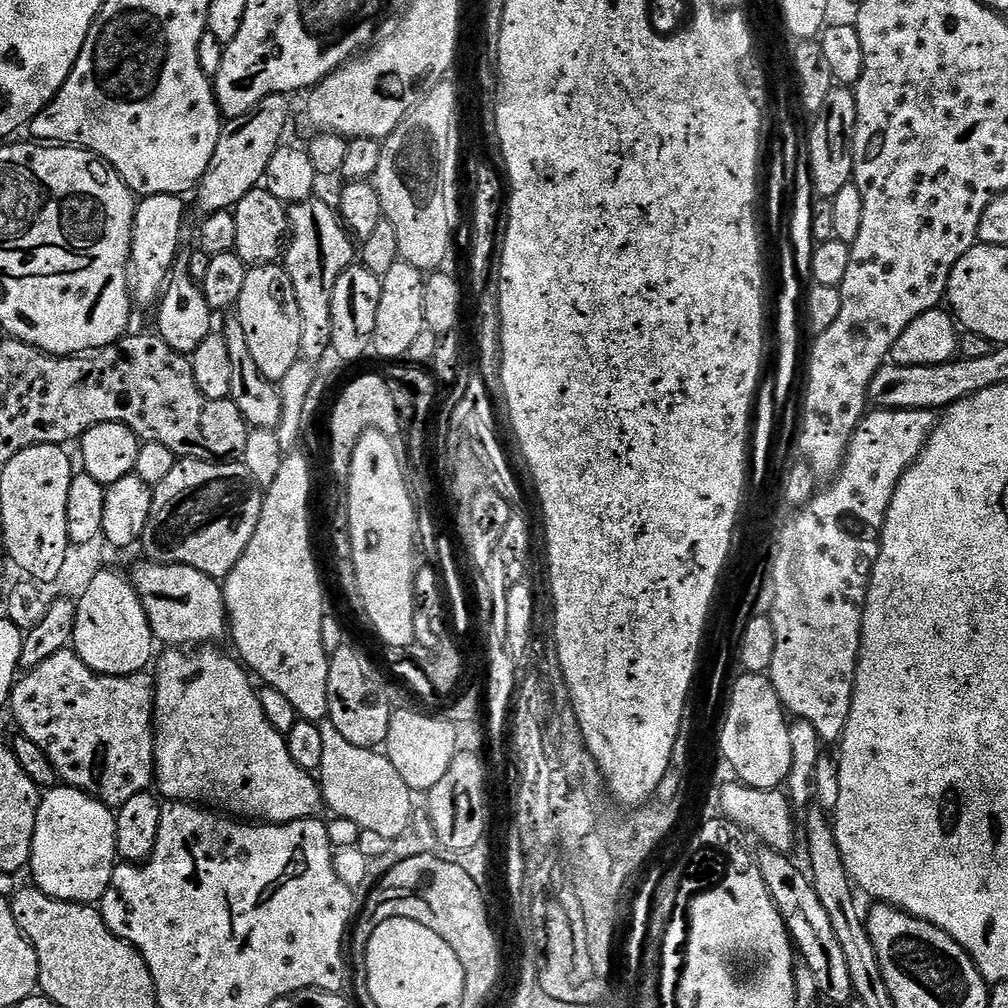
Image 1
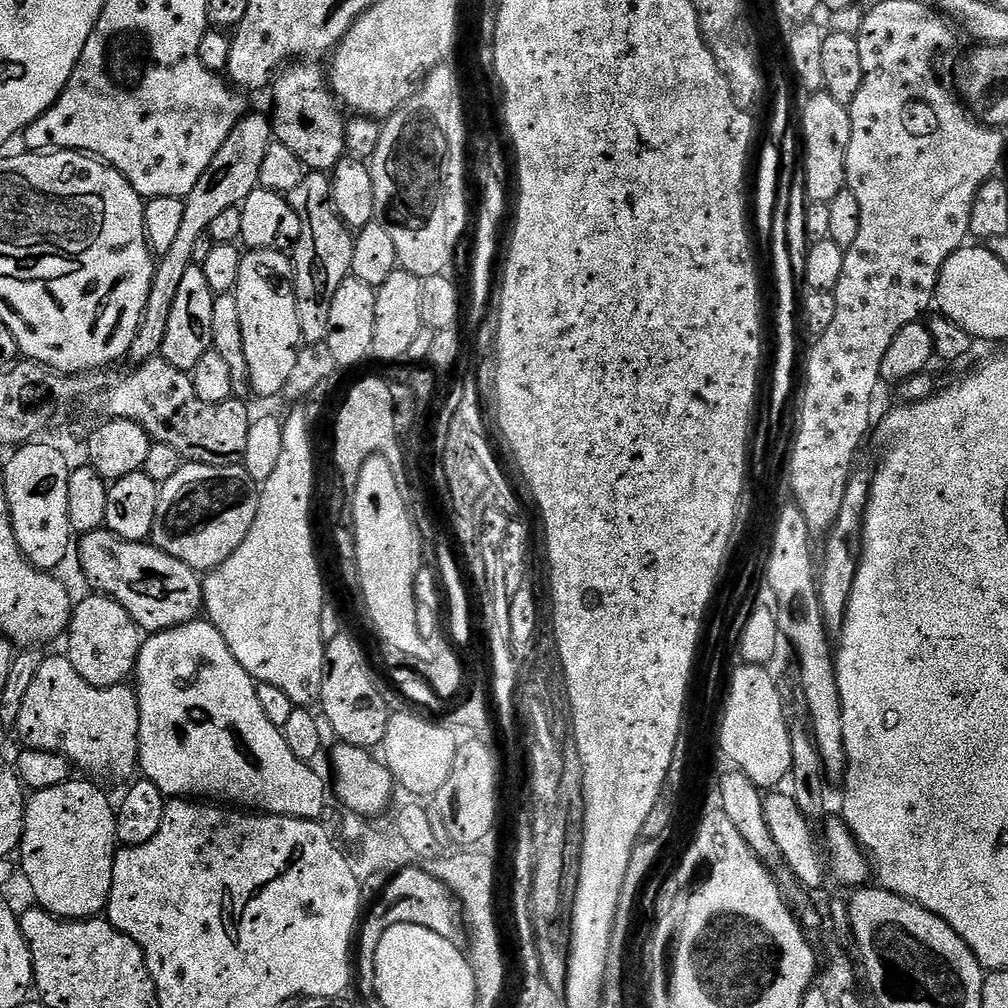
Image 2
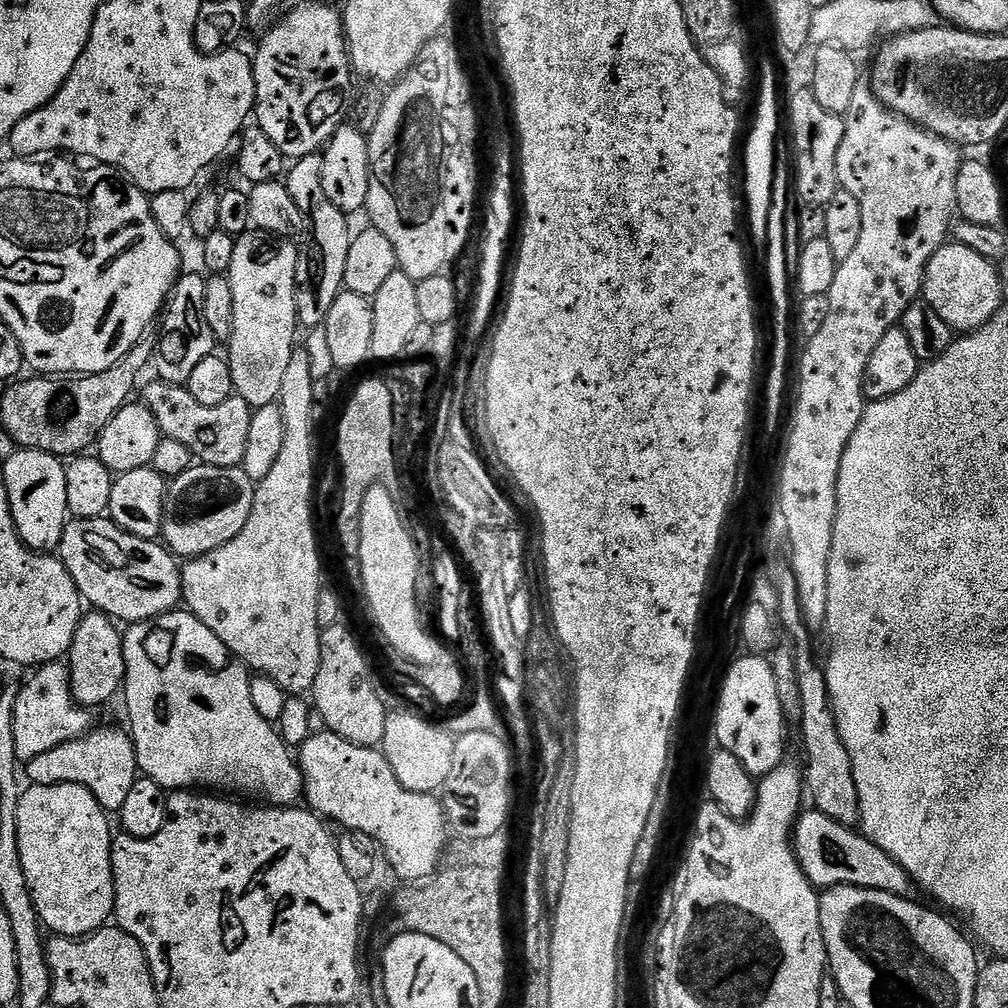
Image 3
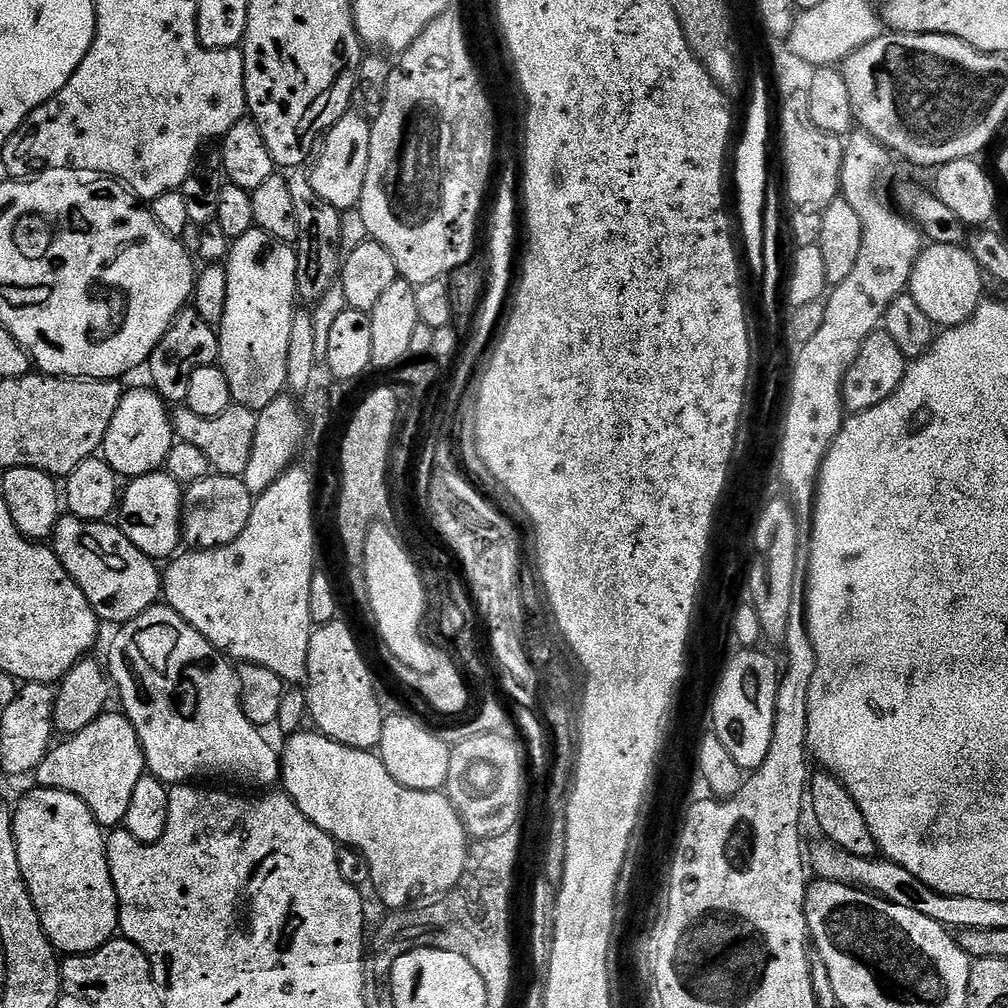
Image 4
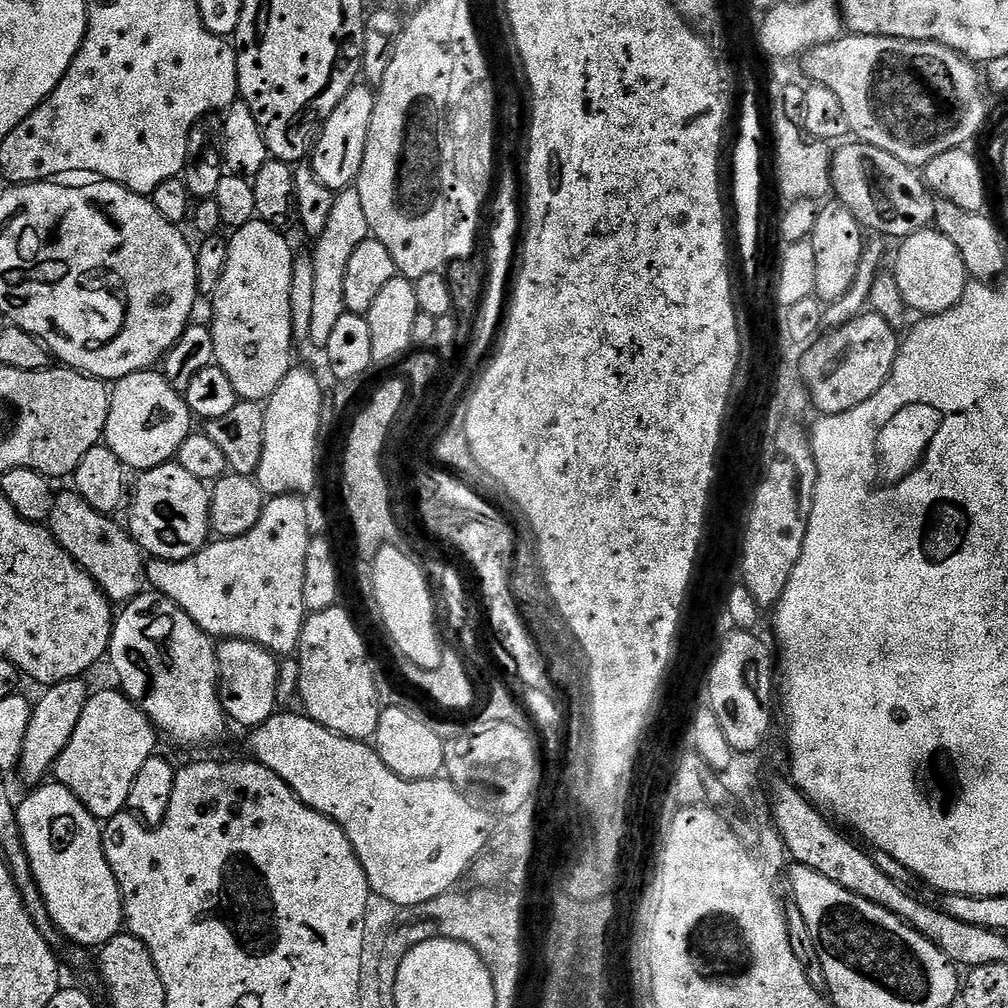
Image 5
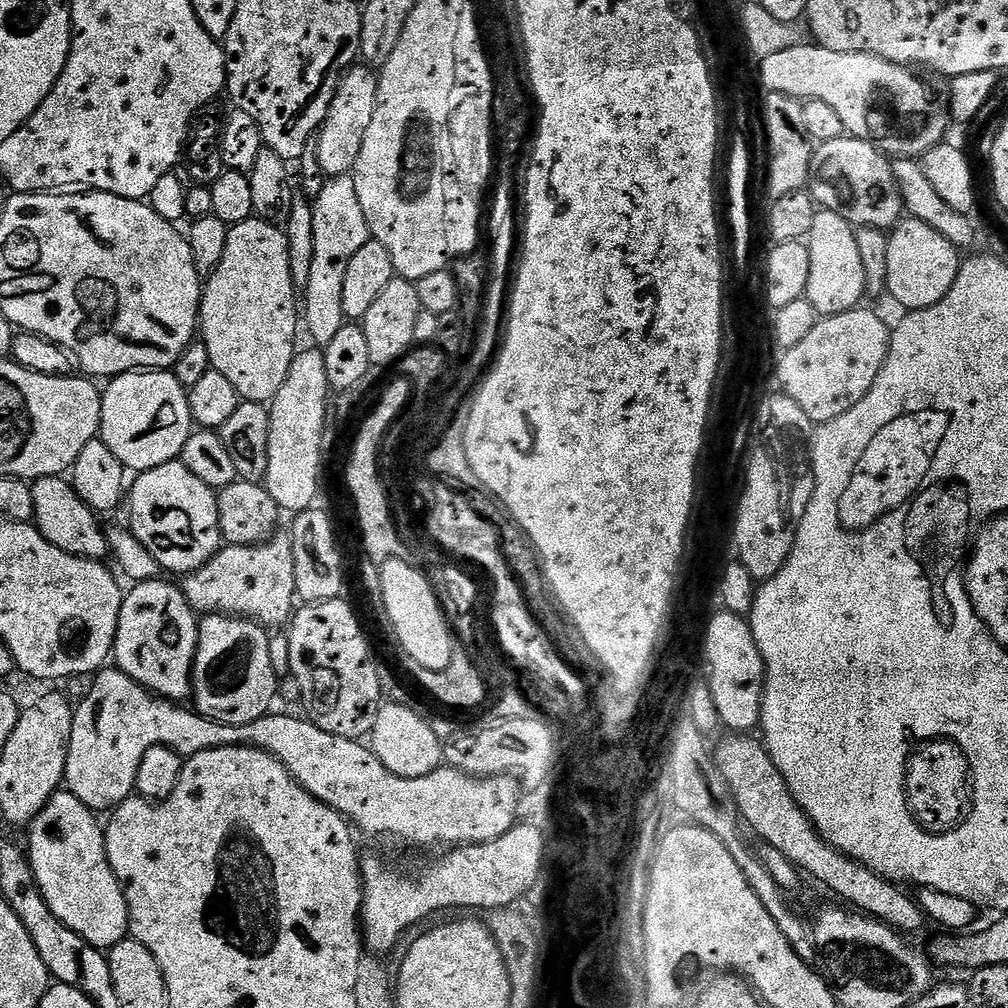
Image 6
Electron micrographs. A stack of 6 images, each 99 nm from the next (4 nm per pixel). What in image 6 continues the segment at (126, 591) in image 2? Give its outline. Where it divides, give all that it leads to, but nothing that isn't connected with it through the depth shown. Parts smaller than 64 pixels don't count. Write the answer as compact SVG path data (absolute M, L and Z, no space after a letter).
M47 476L32 484L32 493L34 494L34 517L35 527L40 529L40 533L51 538L52 544L58 546L63 552L71 552L73 556L82 556L93 560L103 561L106 556L106 536L100 532L100 524L97 513L93 512L87 504L82 502L82 498L75 490L71 483L64 476Z

